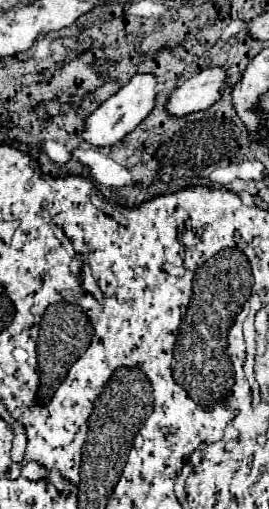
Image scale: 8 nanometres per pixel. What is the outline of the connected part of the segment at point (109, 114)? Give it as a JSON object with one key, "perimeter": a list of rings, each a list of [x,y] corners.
{"perimeter":[[[133,75],[131,81],[119,89],[113,97],[109,97],[107,101],[103,101],[87,119],[83,125],[83,133],[81,137],[95,145],[95,147],[111,147],[115,143],[119,143],[129,131],[133,131],[133,127],[137,127],[141,123],[141,119],[145,119],[145,115],[149,115],[149,111],[153,109],[155,103],[155,85],[157,79],[153,79],[153,75]]]}

